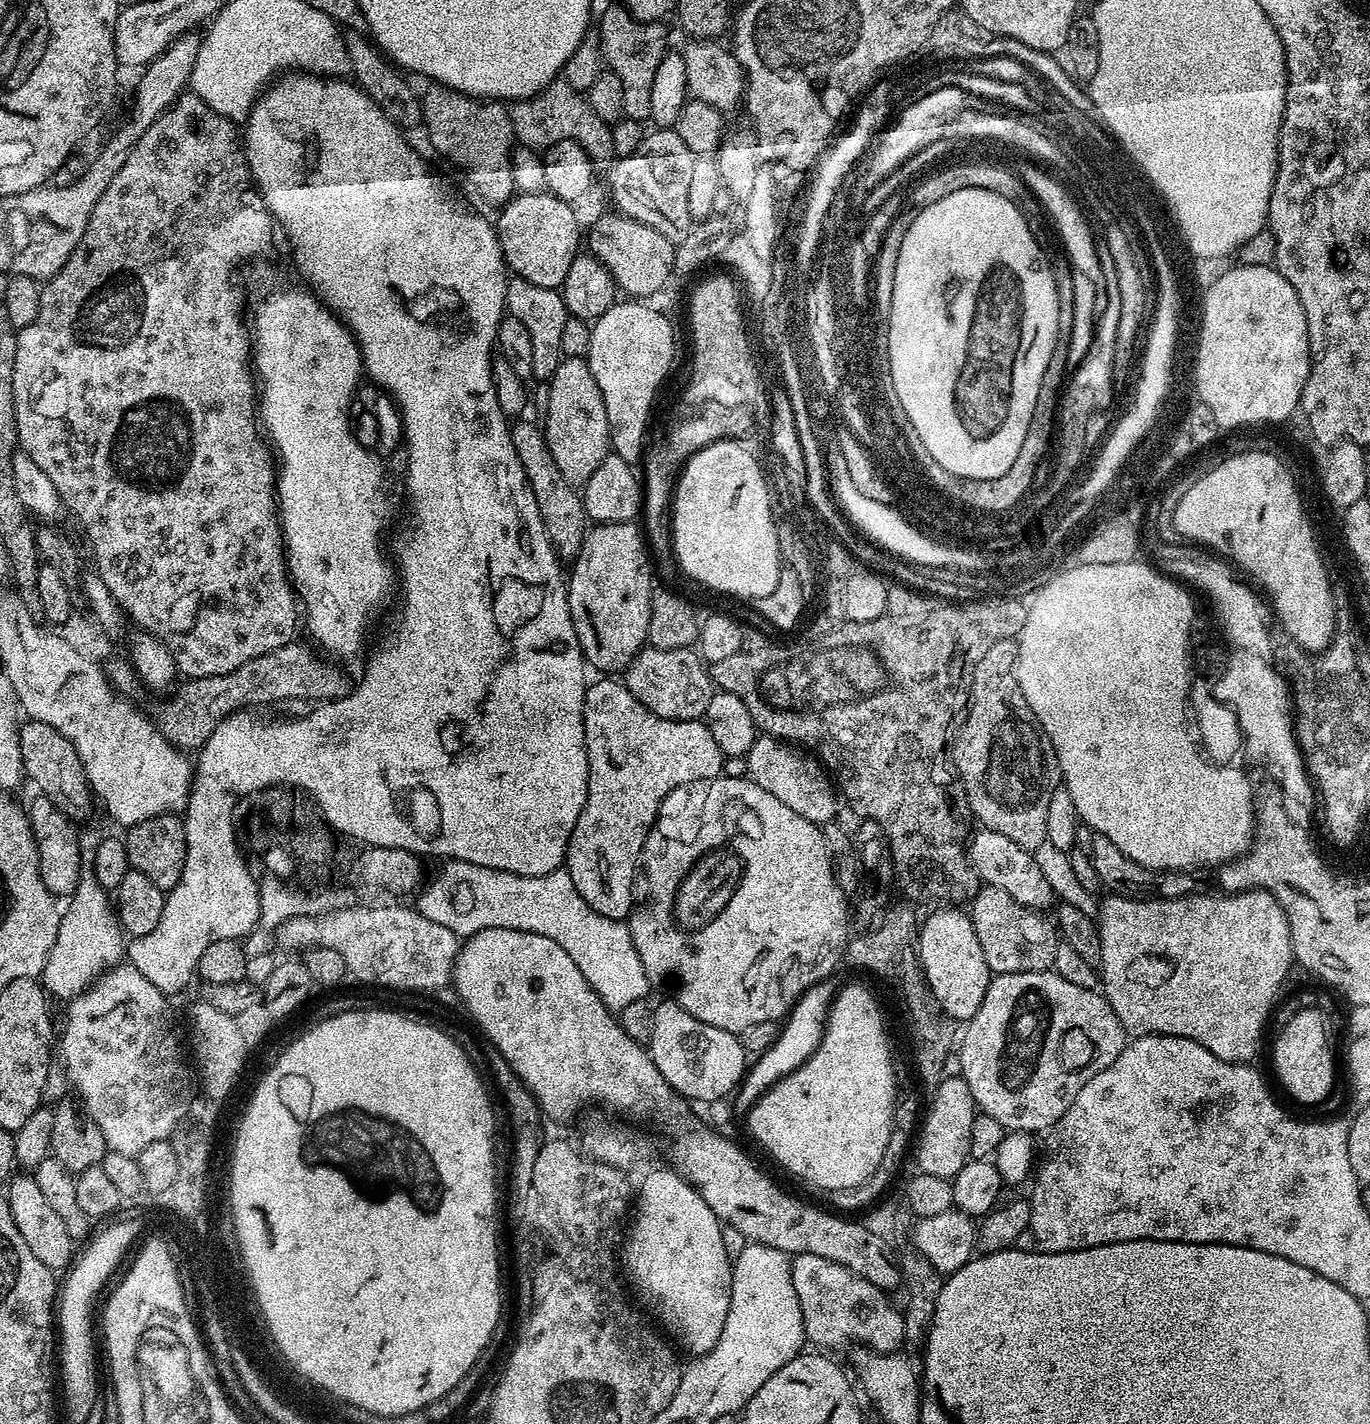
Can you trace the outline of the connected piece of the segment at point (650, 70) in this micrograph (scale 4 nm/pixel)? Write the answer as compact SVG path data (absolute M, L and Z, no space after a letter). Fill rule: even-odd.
M608 8L600 16L598 33L603 63L622 82L622 106L624 116L630 120L647 121L650 117L650 89L654 87L654 70L662 62L670 44L664 37L665 25L660 22L639 20L628 13L627 8Z

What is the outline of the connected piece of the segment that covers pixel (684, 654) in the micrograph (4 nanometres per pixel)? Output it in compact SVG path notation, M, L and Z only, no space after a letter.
M645 646L623 669L622 682L642 706L667 720L700 720L714 691L705 661L692 648L664 650Z

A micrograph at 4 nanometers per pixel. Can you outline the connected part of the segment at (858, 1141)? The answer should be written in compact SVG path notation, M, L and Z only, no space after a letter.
M860 984L843 985L842 990L837 991L834 1001L834 1014L829 1015L828 1022L824 1026L824 1037L820 1045L814 1050L814 1054L802 1066L794 1069L789 1076L784 1076L774 1087L768 1089L759 1100L756 1101L752 1111L746 1117L748 1128L752 1136L785 1168L793 1172L800 1180L813 1184L816 1188L824 1188L825 1193L834 1190L842 1190L850 1186L858 1186L858 1182L866 1182L870 1174L882 1162L882 1154L886 1154L886 1142L890 1142L890 1134L894 1123L894 1099L892 1100L892 1052L884 1048L884 1016L876 1009L876 1002L871 994Z

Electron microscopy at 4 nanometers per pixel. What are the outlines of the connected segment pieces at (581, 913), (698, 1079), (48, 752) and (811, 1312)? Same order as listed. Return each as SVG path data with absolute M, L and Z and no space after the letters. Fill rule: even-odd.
M450 860L441 863L436 877L429 879L420 888L415 897L414 907L430 922L438 922L438 926L446 926L458 938L467 938L482 930L491 928L509 928L522 930L530 934L542 934L542 938L554 938L566 954L570 954L574 966L582 970L582 978L590 982L592 989L602 998L602 1002L610 1010L619 1010L630 1006L630 1002L645 999L650 992L648 976L642 966L642 958L638 958L638 950L634 950L632 935L624 920L611 920L598 914L578 894L570 874L563 867L555 868L550 874L541 876L523 876L506 870L494 870L486 866L478 866L461 860Z
M671 998L665 1000L665 1004L657 1003L652 1009L654 1034L650 1034L646 1045L654 1066L658 1066L658 1074L689 1102L731 1097L746 1071L746 1053L739 1035L694 1018L694 1014Z
M26 720L20 727L20 752L25 777L29 781L31 779L48 800L54 802L73 821L80 822L87 816L92 804L94 806L94 798L84 767L69 739L44 722Z
M798 1254L791 1257L792 1261L792 1281L794 1282L794 1294L798 1294L798 1302L800 1303L800 1309L802 1310L802 1322L804 1323L804 1334L809 1345L817 1344L817 1349L820 1350L832 1350L828 1348L844 1348L847 1344L851 1346L867 1346L873 1352L883 1352L885 1354L892 1354L897 1351L904 1343L904 1313L899 1307L895 1308L891 1304L889 1297L883 1292L881 1288L875 1288L875 1286L868 1280L862 1279L858 1274L854 1274L848 1268L843 1268L840 1264L830 1262L826 1258L818 1258L818 1254Z

